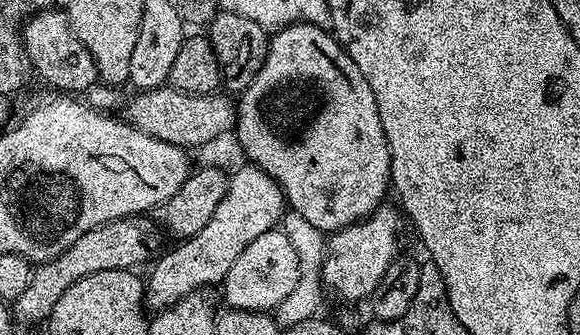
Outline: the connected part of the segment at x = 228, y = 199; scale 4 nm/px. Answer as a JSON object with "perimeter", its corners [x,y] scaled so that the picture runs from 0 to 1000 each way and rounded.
{"perimeter":[[[421,490],[416,507],[398,510],[383,609],[362,645],[355,681],[334,704],[316,713],[298,746],[284,743],[267,773],[269,797],[252,830],[252,901],[264,928],[288,925],[321,884],[350,869],[350,854],[384,845],[403,776],[417,764],[424,728],[445,716],[452,693],[466,693],[484,672],[493,636],[486,561],[455,507]]]}

